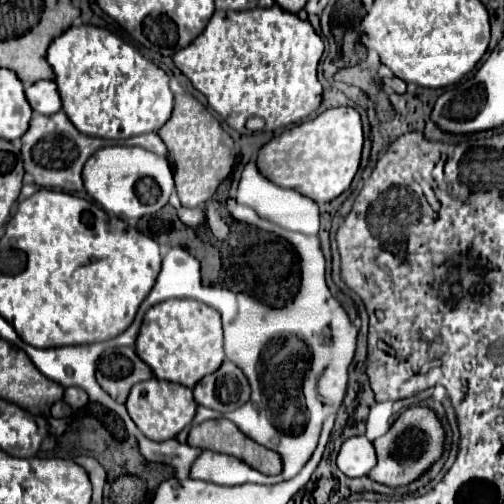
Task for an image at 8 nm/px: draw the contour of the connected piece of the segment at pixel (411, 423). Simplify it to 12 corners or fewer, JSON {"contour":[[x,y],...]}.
{"contour":[[426,406],[404,410],[378,440],[370,478],[404,486],[442,454]]}

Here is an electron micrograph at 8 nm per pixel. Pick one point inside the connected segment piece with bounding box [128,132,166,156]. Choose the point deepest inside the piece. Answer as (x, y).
(152, 142)

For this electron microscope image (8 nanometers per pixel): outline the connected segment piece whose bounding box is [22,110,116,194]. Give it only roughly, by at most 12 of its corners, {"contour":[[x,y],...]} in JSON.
{"contour":[[32,114],[24,170],[42,188],[80,194],[84,162],[116,142],[68,116]]}

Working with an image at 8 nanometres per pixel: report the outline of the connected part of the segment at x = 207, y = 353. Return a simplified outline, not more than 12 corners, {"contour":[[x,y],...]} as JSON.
{"contour":[[152,306],[136,352],[158,380],[194,388],[224,362],[220,314]]}

